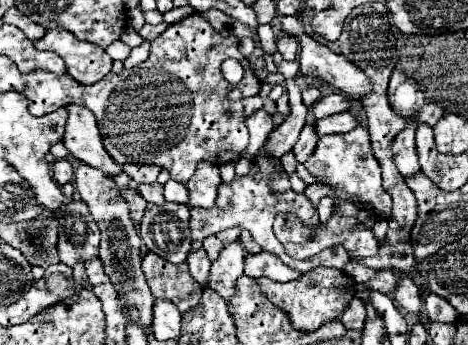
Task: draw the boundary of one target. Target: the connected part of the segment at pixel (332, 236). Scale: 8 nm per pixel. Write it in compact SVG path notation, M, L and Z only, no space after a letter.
M333 209L331 219L329 219L325 225L321 223L321 225L315 227L315 229L303 225L303 221L297 219L293 213L279 213L279 215L275 217L273 229L275 229L277 239L283 243L285 251L287 251L291 257L295 257L295 259L307 259L307 257L319 253L321 249L333 247L333 245L337 245L337 243L349 243L349 245L347 245L349 255L355 257L355 259L357 259L357 257L373 257L373 255L377 255L377 251L379 251L379 243L377 243L377 239L373 237L371 229L369 229L365 223L361 223L357 217L339 215L335 209Z

